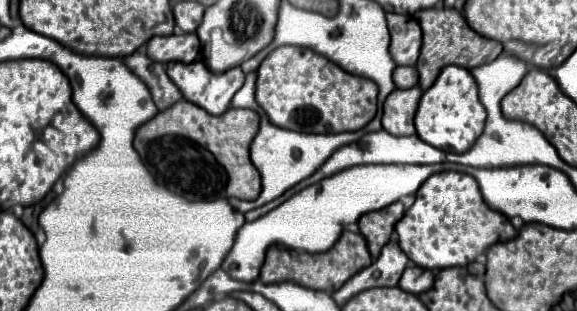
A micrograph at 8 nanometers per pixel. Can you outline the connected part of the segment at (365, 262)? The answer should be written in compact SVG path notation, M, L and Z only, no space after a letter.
M344 230L340 234L340 238L336 240L336 244L328 252L320 252L320 254L296 252L296 250L288 250L288 248L280 248L280 246L270 246L270 250L266 254L266 262L260 270L260 280L266 284L282 282L282 280L294 280L296 284L302 284L306 288L332 294L348 278L352 278L356 272L360 272L362 268L366 268L370 264L372 264L372 258L370 258L370 252L366 248L364 236Z

